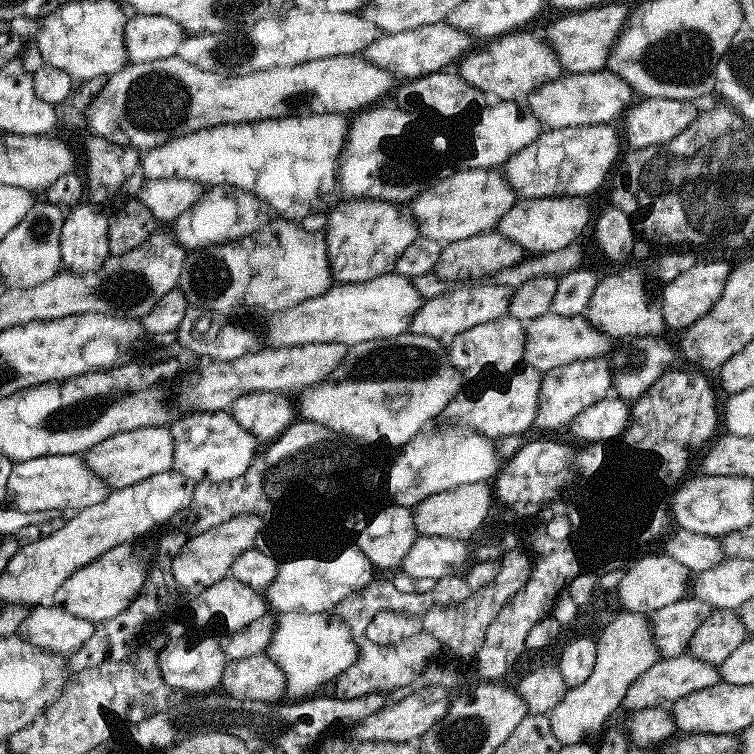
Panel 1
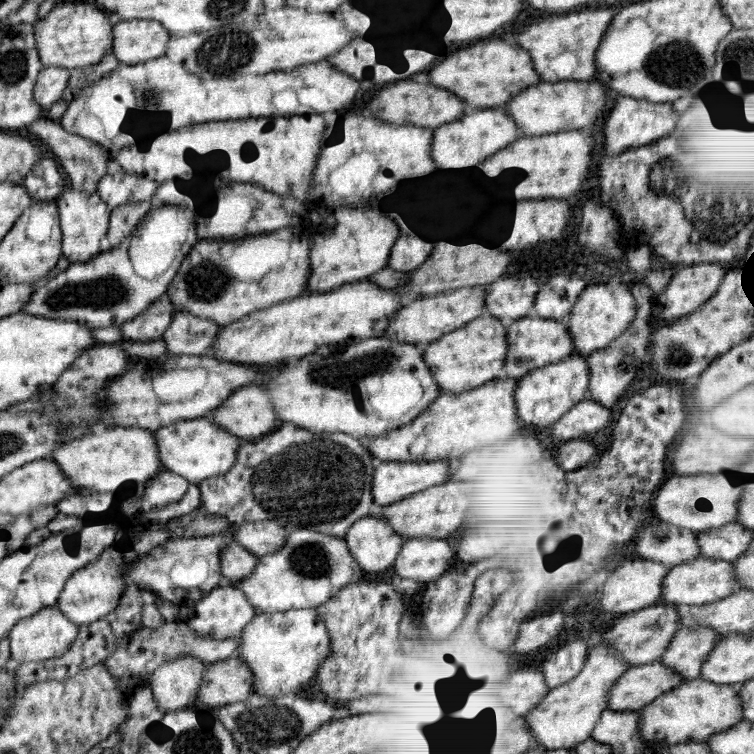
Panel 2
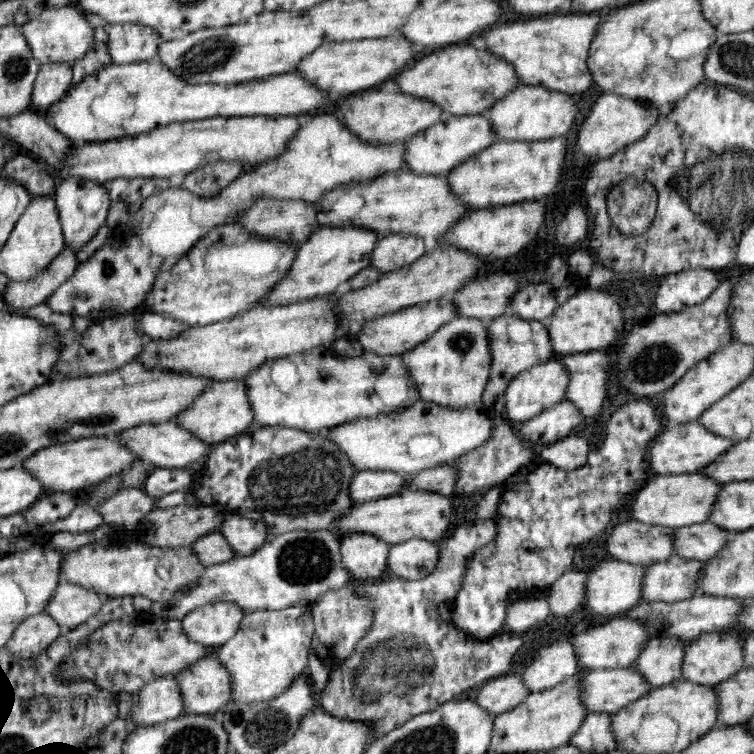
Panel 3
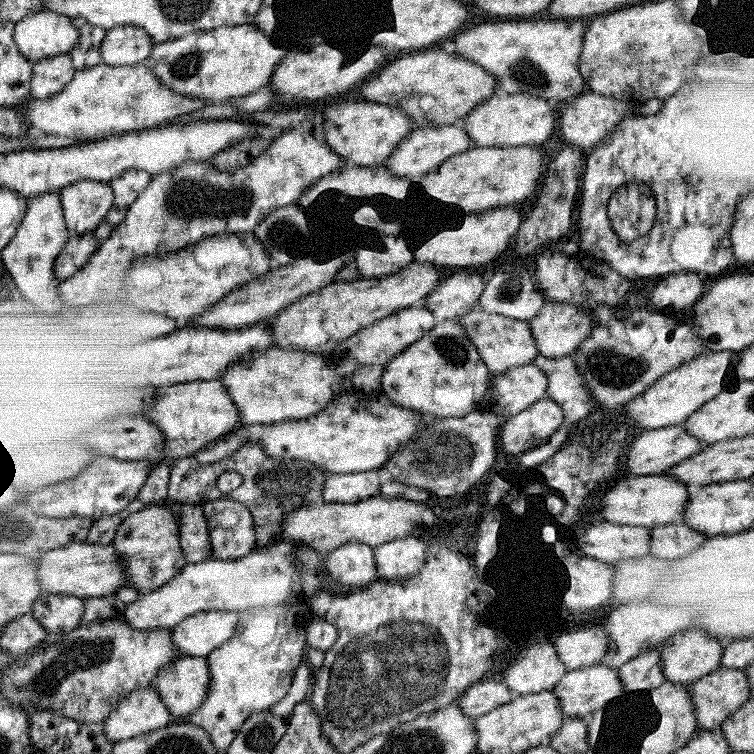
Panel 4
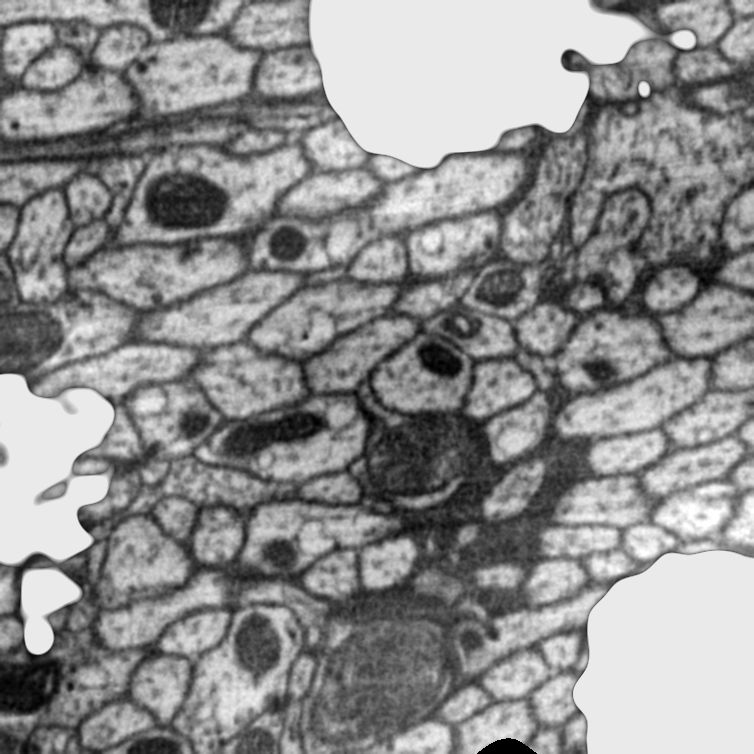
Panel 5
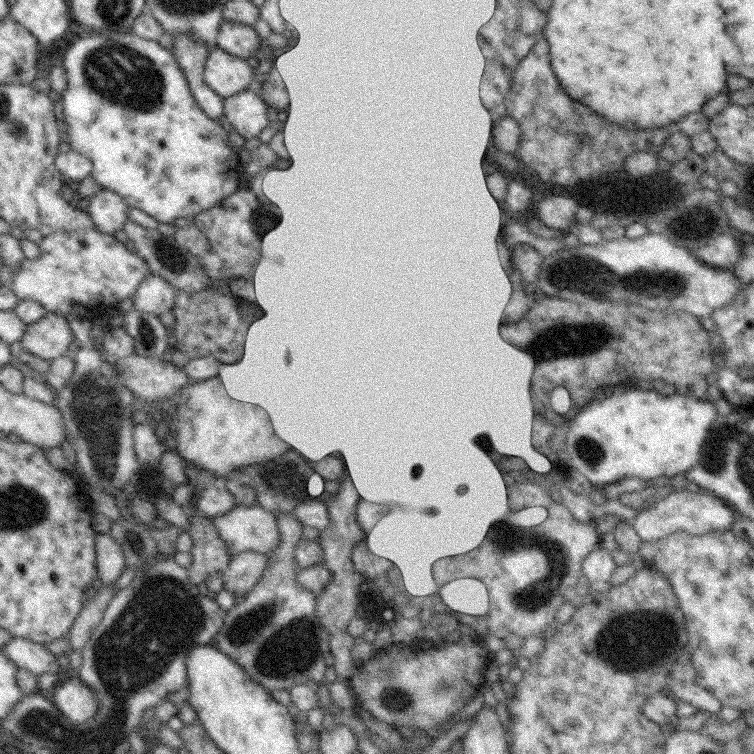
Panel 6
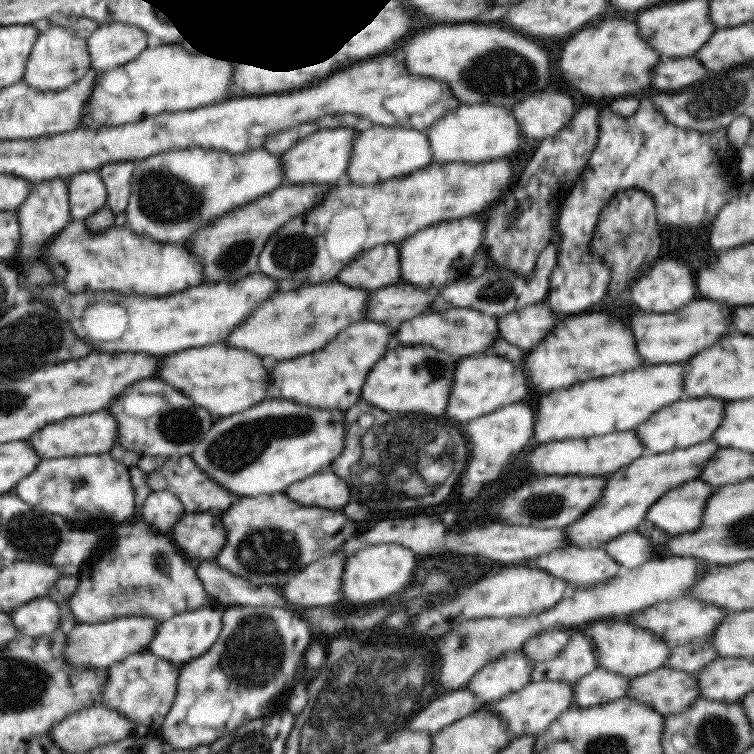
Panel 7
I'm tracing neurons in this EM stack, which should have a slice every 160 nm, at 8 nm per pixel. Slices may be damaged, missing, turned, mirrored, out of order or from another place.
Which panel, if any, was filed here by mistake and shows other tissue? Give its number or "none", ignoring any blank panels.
6

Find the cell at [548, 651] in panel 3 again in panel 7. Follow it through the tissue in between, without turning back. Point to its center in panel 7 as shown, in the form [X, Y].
[512, 672]

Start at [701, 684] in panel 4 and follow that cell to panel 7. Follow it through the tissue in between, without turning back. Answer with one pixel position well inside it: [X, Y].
[670, 692]

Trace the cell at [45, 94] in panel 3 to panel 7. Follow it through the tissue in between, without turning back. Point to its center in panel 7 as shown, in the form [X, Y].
[61, 59]

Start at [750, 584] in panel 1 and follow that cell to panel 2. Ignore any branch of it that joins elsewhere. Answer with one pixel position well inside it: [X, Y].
[703, 581]

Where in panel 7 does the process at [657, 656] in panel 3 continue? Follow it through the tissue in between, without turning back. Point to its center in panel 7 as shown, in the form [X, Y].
[599, 687]

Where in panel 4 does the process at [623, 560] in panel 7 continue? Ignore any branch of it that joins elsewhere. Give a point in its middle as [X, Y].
[671, 542]

